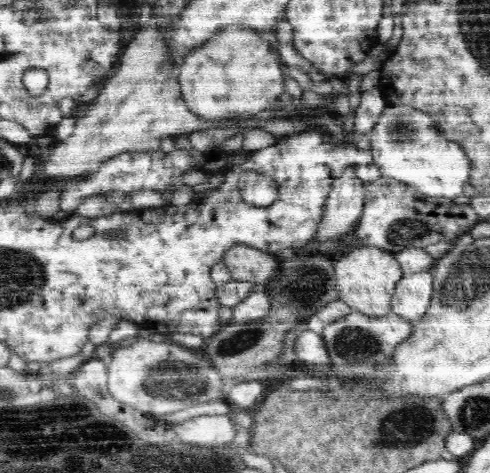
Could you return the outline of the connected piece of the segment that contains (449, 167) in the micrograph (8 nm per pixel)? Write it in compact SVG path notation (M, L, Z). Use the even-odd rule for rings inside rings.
M385 107L377 125L369 133L371 163L383 177L417 187L429 197L457 197L469 177L469 161L457 143L439 137L431 117L413 107ZM429 189L429 191L427 191Z

